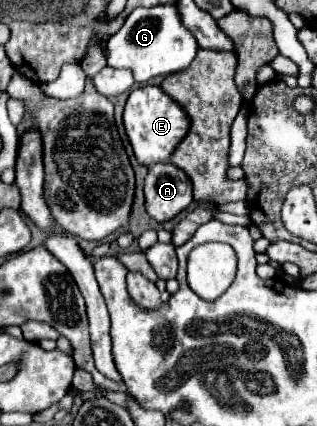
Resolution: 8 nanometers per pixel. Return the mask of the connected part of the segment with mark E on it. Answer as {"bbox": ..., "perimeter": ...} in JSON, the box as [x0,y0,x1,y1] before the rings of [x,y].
{"bbox":[123,85,189,167],"perimeter":[[[143,85],[131,91],[123,111],[123,123],[133,153],[137,161],[145,167],[153,167],[157,163],[169,161],[171,153],[175,151],[175,147],[181,143],[181,139],[189,129],[189,119],[185,111],[155,85]]]}

